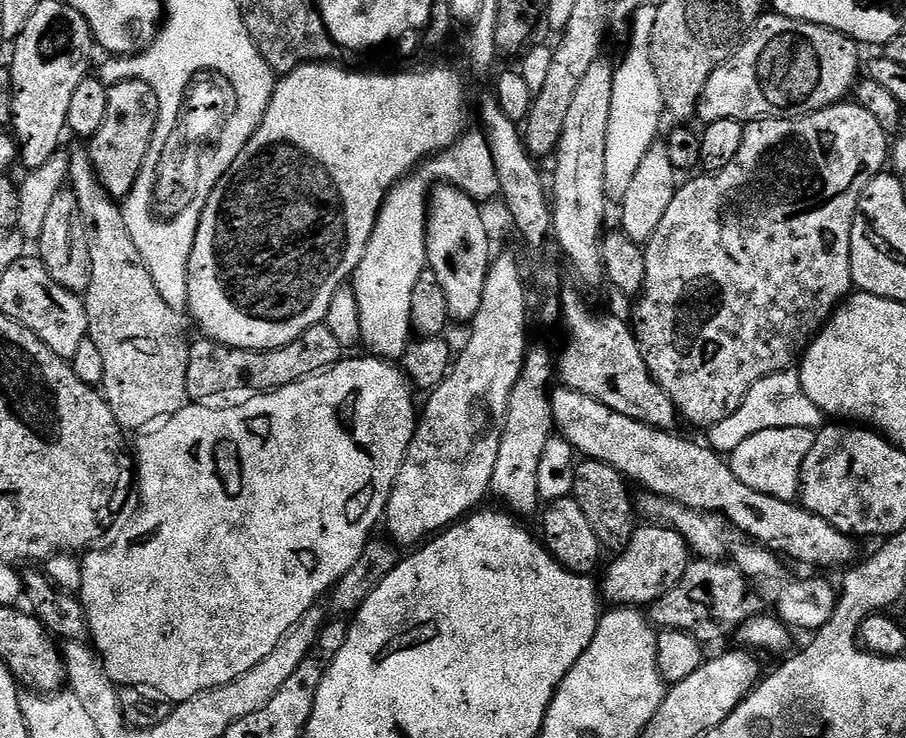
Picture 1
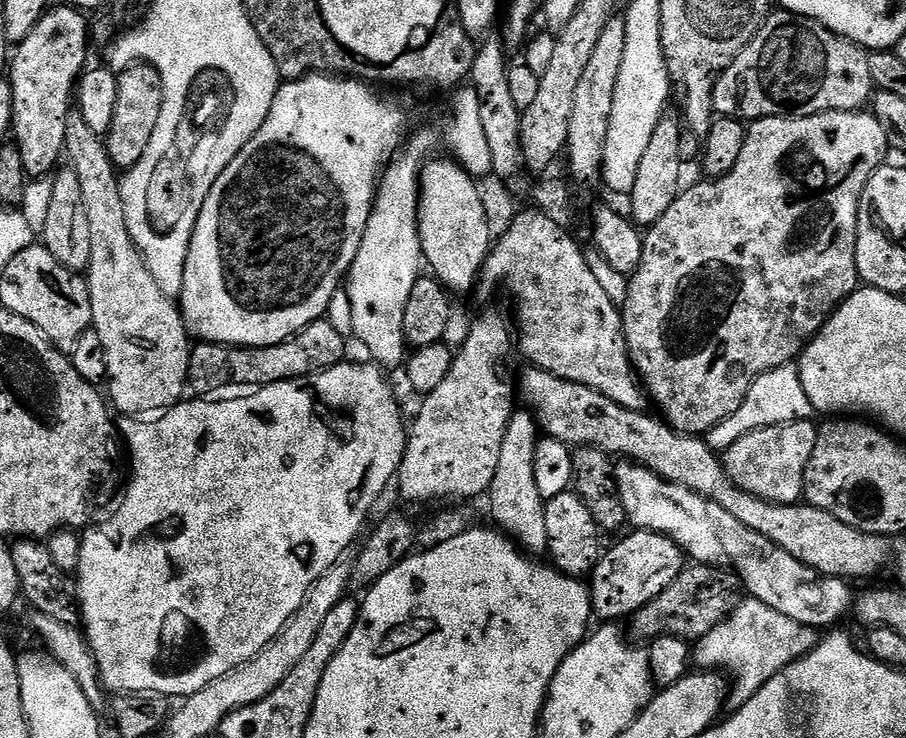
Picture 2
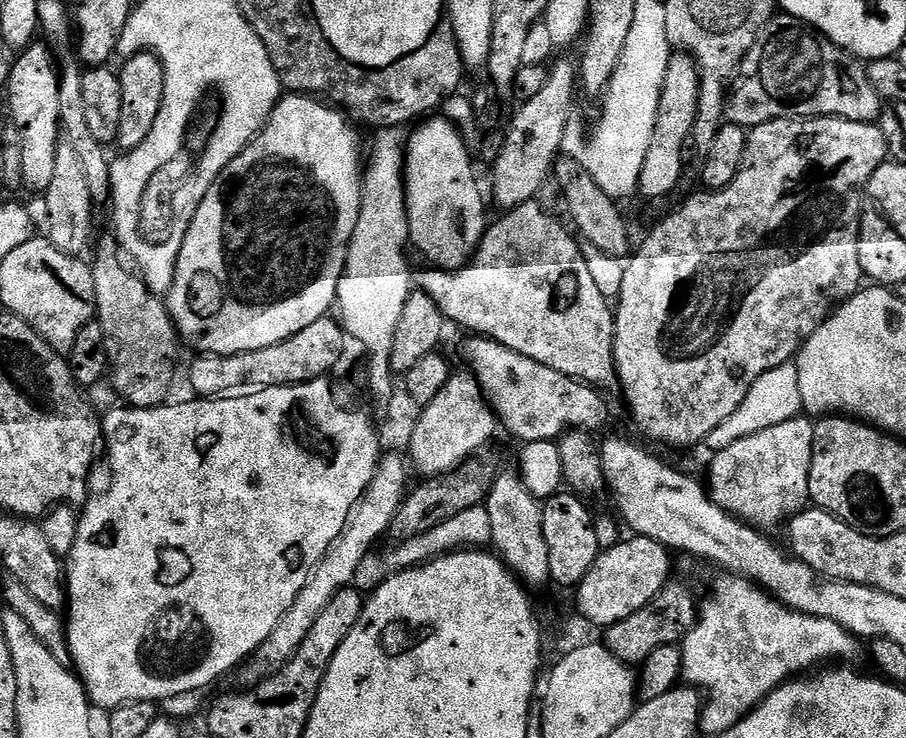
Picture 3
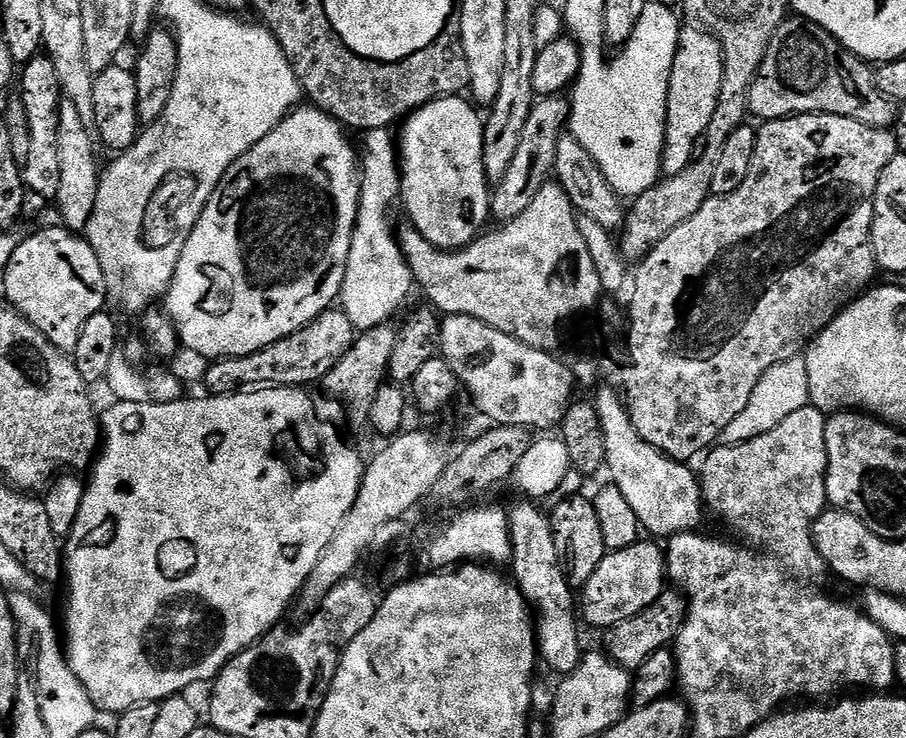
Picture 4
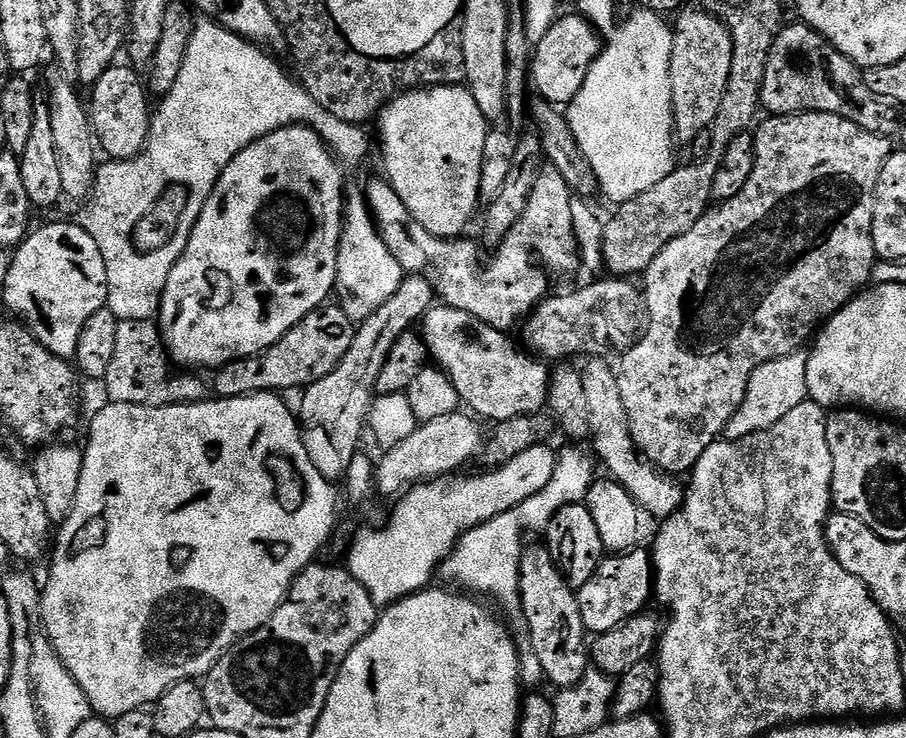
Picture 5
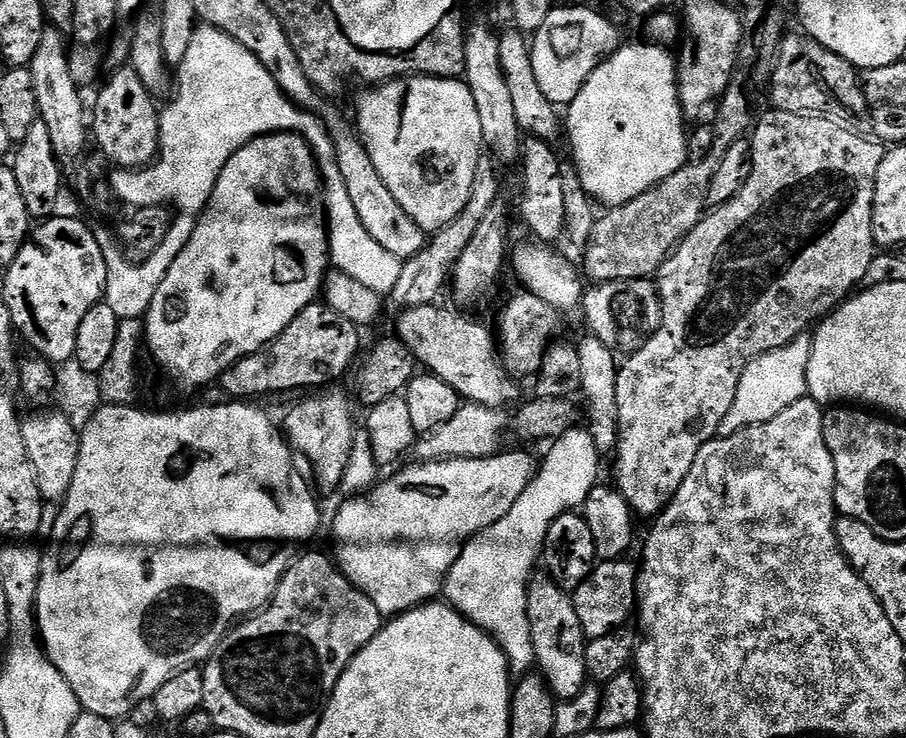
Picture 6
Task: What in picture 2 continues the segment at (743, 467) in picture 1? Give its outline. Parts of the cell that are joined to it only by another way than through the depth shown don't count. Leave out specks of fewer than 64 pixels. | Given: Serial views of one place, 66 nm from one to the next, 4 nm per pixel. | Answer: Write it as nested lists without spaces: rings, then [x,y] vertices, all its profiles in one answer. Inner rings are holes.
[[[812,420],[754,430],[746,434],[746,438],[738,438],[734,446],[722,453],[724,470],[743,492],[768,500],[771,504],[797,503],[804,494],[804,475],[810,454],[814,454],[817,431]]]

